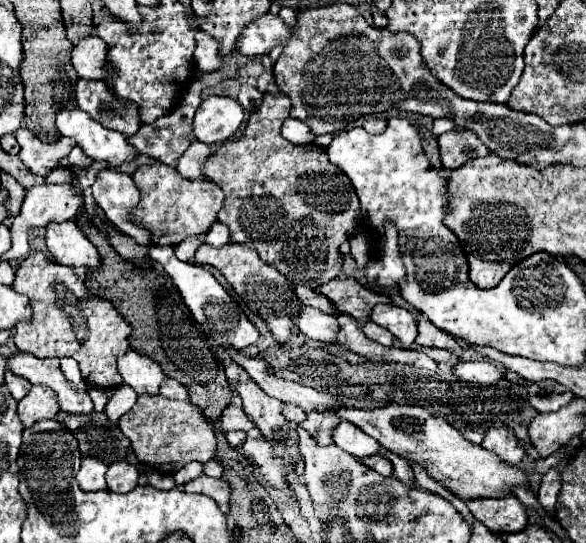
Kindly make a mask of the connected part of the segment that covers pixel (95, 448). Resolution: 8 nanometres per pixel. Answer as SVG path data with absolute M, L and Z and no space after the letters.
M60 410L56 420L76 436L82 456L90 456L106 464L128 460L130 440L122 434L120 426L106 416L106 412L68 414Z

